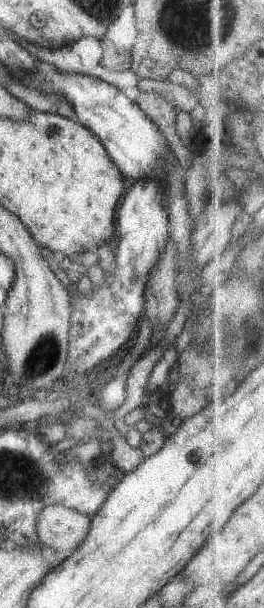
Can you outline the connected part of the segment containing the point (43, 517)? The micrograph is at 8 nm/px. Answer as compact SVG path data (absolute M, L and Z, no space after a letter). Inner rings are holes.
M60 505L44 507L37 518L37 535L42 546L75 551L86 538L91 517Z

